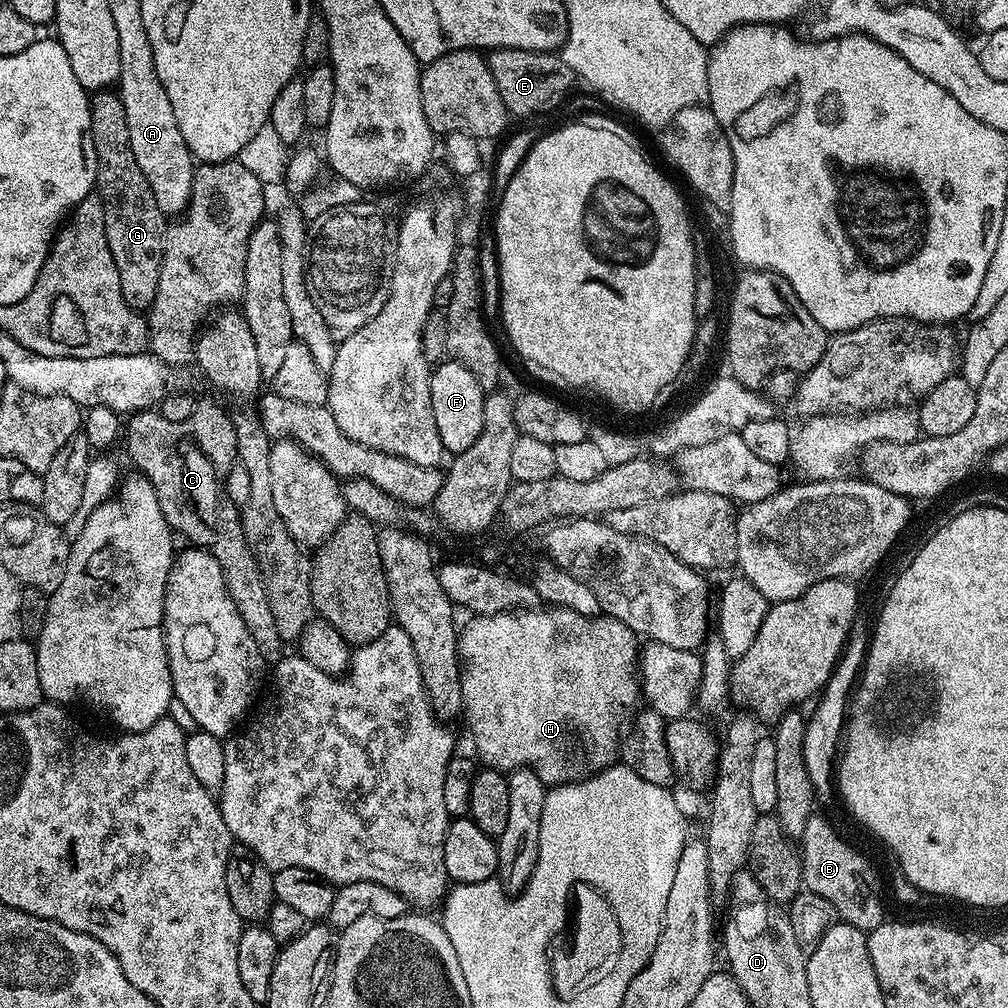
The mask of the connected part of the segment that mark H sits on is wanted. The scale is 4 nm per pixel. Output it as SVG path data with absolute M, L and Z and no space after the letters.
M539 606L540 608L528 608L525 612L508 612L509 610L501 610L492 615L473 615L472 621L468 625L461 627L458 632L458 655L460 657L460 681L462 682L462 698L464 699L464 710L462 713L463 719L468 719L468 724L472 727L472 744L476 747L475 755L478 757L481 765L487 766L492 770L499 770L505 774L517 769L528 768L534 774L538 774L538 778L546 786L559 786L561 784L577 784L580 780L588 780L591 776L597 776L606 768L611 768L617 763L622 737L625 735L626 729L629 727L630 721L635 717L638 711L640 696L642 700L642 684L638 679L638 661L642 656L641 645L636 645L638 641L637 633L631 632L622 622L615 620L613 616L583 616L569 608L558 608L555 606Z

